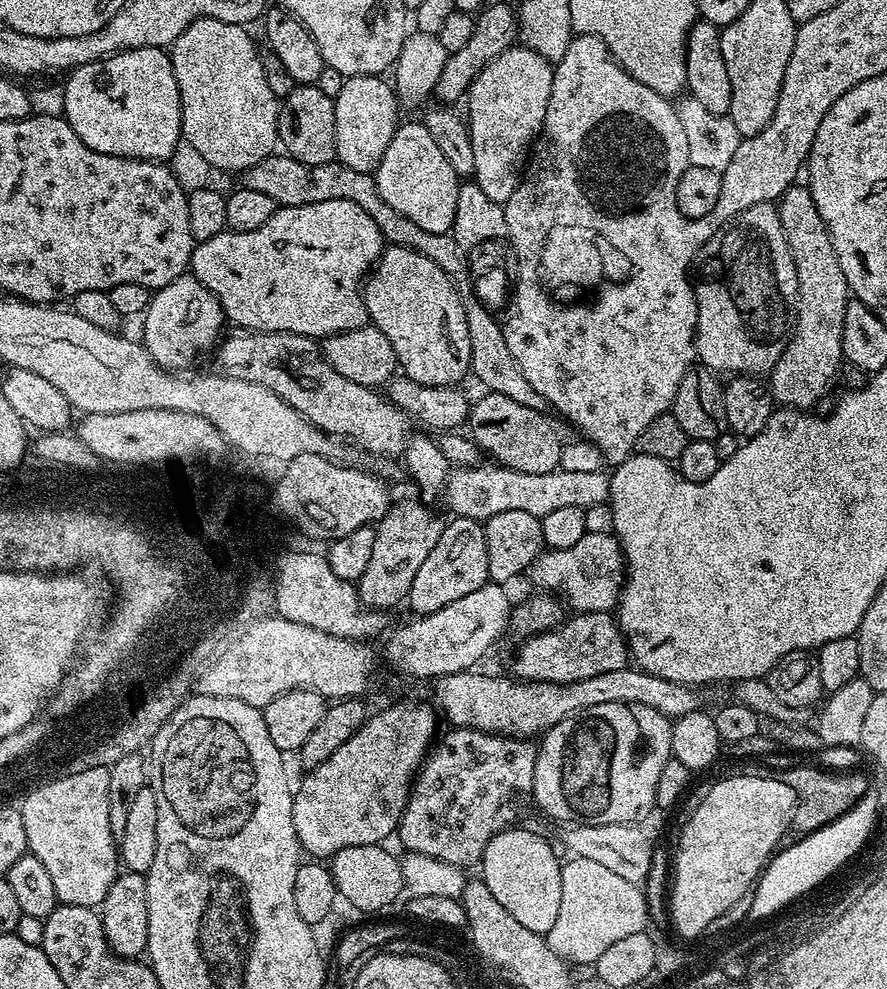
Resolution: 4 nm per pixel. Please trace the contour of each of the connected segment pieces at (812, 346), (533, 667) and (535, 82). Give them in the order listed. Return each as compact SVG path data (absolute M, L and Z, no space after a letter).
M807 187L786 189L778 201L778 211L798 274L798 294L792 336L782 358L772 367L770 391L777 405L812 410L827 394L832 379L835 376L837 379L842 368L842 326L850 293L846 274L842 274L842 266L838 266L838 254L834 254L834 242L826 230L826 222L822 222L822 214L818 214L818 206L814 206L814 198Z
M582 612L569 615L559 626L552 628L549 632L537 632L527 637L523 643L524 645L516 652L516 661L512 664L513 670L511 669L522 680L545 680L546 682L554 682L555 684L569 684L570 682L578 682L582 678L594 678L598 674L606 674L606 670L622 670L629 667L630 664L630 645L624 633L620 630L617 617L612 612Z
M513 46L489 62L478 74L478 78L472 80L468 88L466 123L470 142L474 146L474 183L482 186L482 194L486 194L486 198L494 202L505 204L521 182L530 149L535 145L537 136L544 128L546 106L550 102L552 70L553 65L542 54L523 46Z

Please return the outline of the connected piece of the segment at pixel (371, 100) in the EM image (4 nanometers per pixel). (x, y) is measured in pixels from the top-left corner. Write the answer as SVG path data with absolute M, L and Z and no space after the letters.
M349 76L345 79L342 90L334 97L334 122L336 123L336 160L350 166L350 170L358 170L369 174L375 173L382 162L382 154L386 154L386 146L390 146L390 138L394 138L398 127L396 108L398 101L391 83L388 84L380 76Z

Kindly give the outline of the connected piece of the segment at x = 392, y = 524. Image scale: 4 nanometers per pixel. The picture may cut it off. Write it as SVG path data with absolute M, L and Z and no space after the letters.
M393 503L388 512L375 525L376 537L370 555L370 562L358 581L360 600L365 608L389 610L407 597L414 582L414 574L426 562L434 542L438 542L442 520L439 520L424 504Z

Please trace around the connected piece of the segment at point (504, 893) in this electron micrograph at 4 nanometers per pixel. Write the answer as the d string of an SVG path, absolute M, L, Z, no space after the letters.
M509 826L490 838L482 861L482 879L490 894L494 894L526 930L547 934L550 926L554 926L554 918L558 918L558 906L562 906L562 860L538 833L516 827Z

